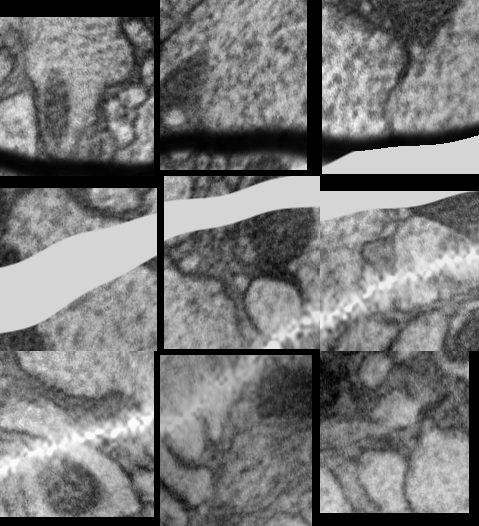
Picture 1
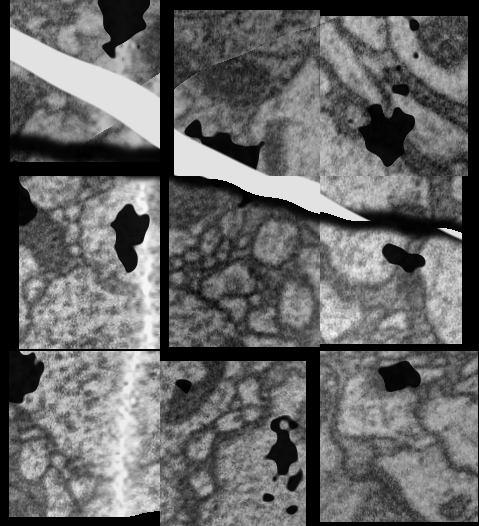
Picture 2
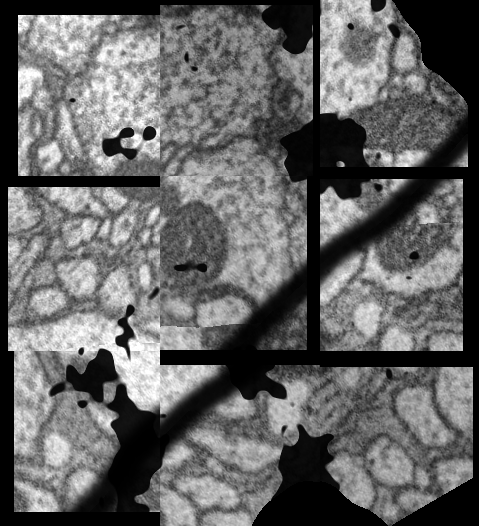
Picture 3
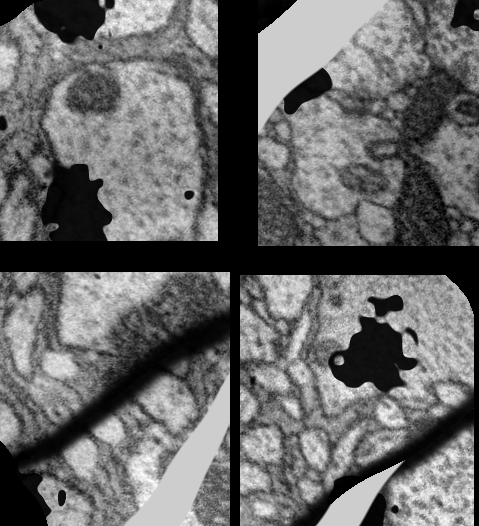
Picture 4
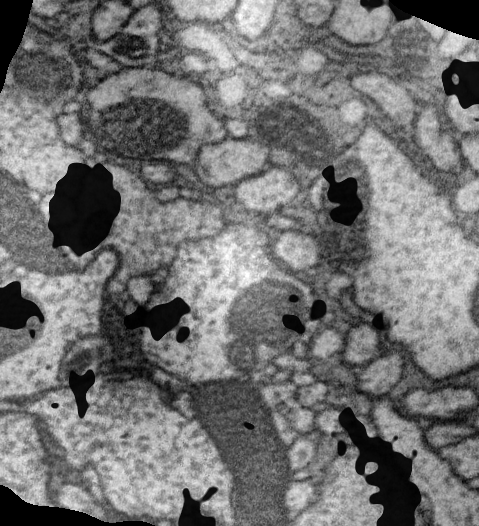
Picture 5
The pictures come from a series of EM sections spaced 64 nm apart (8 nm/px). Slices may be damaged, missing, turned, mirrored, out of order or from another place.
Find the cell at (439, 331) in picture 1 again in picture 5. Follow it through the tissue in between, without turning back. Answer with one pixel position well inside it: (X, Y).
(220, 165)

